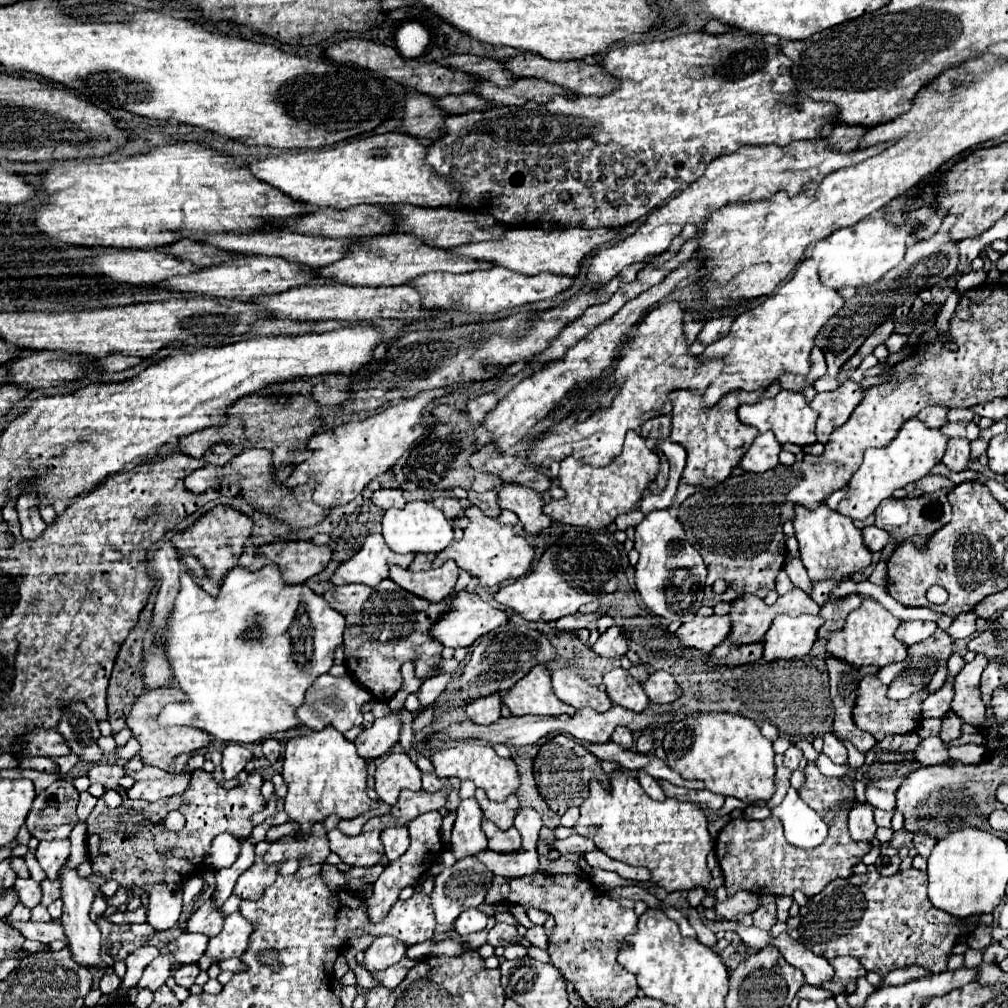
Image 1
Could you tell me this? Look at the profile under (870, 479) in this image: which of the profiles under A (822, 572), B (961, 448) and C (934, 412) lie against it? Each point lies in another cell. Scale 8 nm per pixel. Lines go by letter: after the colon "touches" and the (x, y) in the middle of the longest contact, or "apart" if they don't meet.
A: touches (844, 514)
B: touches (944, 450)
C: touches (926, 425)

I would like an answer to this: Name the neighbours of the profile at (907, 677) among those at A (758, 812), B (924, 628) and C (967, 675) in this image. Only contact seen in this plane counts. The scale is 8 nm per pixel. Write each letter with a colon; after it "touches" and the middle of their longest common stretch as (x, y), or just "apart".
A: apart
B: touches (923, 640)
C: apart

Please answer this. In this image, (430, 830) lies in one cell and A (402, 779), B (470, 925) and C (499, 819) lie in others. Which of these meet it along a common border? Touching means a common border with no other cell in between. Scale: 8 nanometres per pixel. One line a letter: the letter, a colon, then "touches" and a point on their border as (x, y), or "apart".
A: apart
B: apart
C: apart

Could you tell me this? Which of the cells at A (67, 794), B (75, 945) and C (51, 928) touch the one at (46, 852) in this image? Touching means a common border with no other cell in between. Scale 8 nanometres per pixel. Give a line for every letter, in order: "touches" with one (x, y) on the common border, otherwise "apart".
A: touches (54, 838)
B: touches (60, 869)
C: apart

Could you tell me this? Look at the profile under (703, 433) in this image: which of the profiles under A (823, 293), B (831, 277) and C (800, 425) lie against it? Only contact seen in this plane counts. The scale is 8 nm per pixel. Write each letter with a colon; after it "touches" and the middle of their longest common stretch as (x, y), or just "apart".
A: touches (726, 394)
B: apart
C: touches (743, 422)

